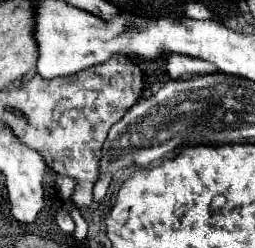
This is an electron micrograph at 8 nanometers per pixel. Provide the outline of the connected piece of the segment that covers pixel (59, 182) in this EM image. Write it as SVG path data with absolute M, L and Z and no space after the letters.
M60 175L56 177L56 189L58 189L58 193L62 195L64 201L72 197L76 185L78 185L78 181L72 181L72 177L60 177Z

